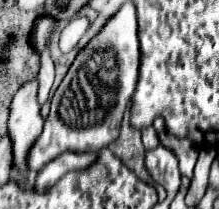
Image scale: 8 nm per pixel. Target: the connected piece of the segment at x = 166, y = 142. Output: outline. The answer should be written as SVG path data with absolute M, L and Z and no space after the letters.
M165 130L159 134L159 140L165 148L169 148L179 158L181 174L187 176L187 178L193 178L193 168L195 168L195 162L197 162L195 144L191 140L185 140L185 138L169 136L169 132L165 132Z

